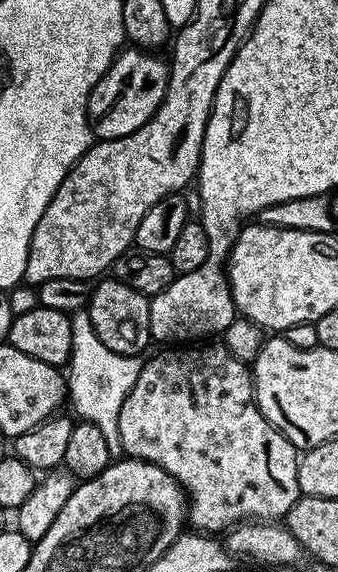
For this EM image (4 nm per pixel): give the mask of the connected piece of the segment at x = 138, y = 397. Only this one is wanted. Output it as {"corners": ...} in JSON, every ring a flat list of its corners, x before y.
{"corners":[[217,341,210,342,208,345,185,345,182,347,185,347,182,351,165,351,162,355,155,356,154,359,144,360,139,377,135,381,127,401,123,401,123,409,119,409,119,441,122,452,128,458,154,463,155,466,163,468,174,478,187,496,188,526,198,532,225,533,236,527,237,524,246,521,280,520,291,509,291,505,295,505,295,501,302,496,299,489,299,469,297,468,298,448,293,447,291,441,287,441,287,437,283,437,283,433,275,430,257,408,257,398,253,396,253,377,246,363,235,358,226,347]]}

